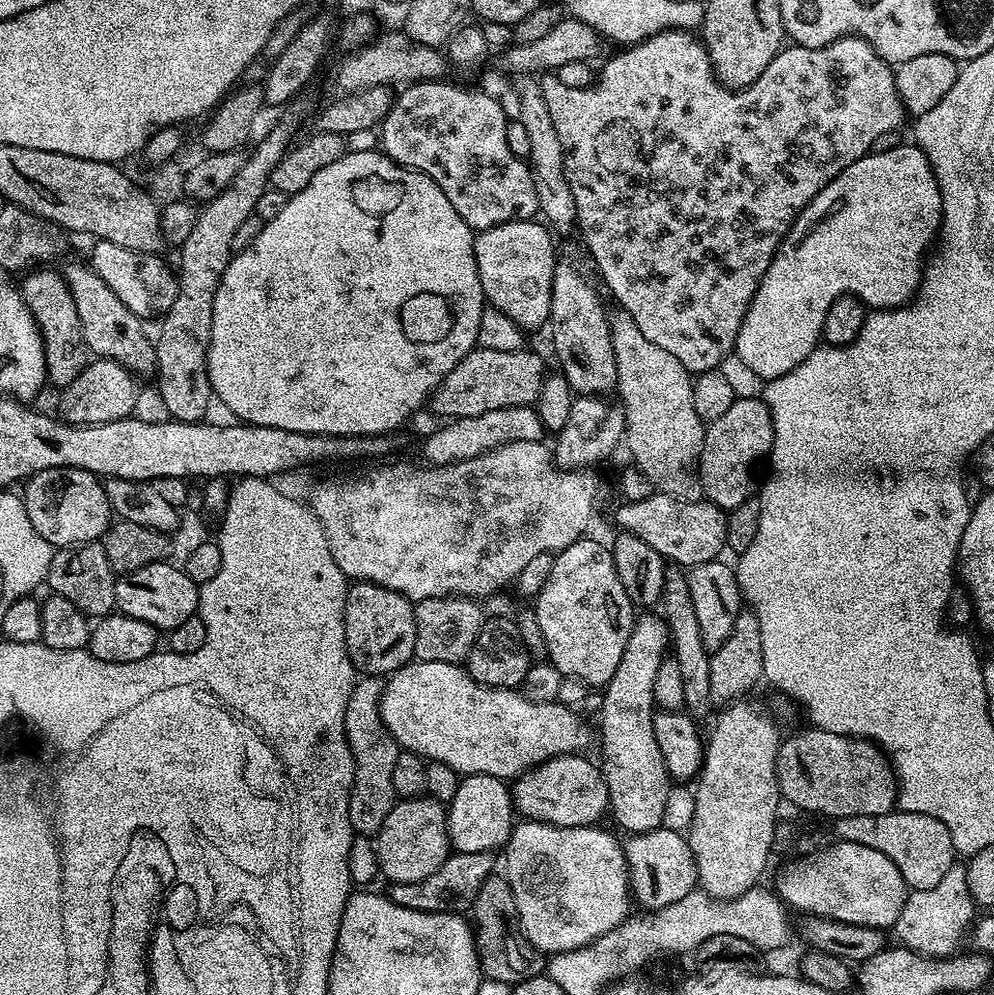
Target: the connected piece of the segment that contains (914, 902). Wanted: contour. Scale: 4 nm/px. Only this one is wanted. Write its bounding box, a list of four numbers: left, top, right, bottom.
[894,866,974,958]

